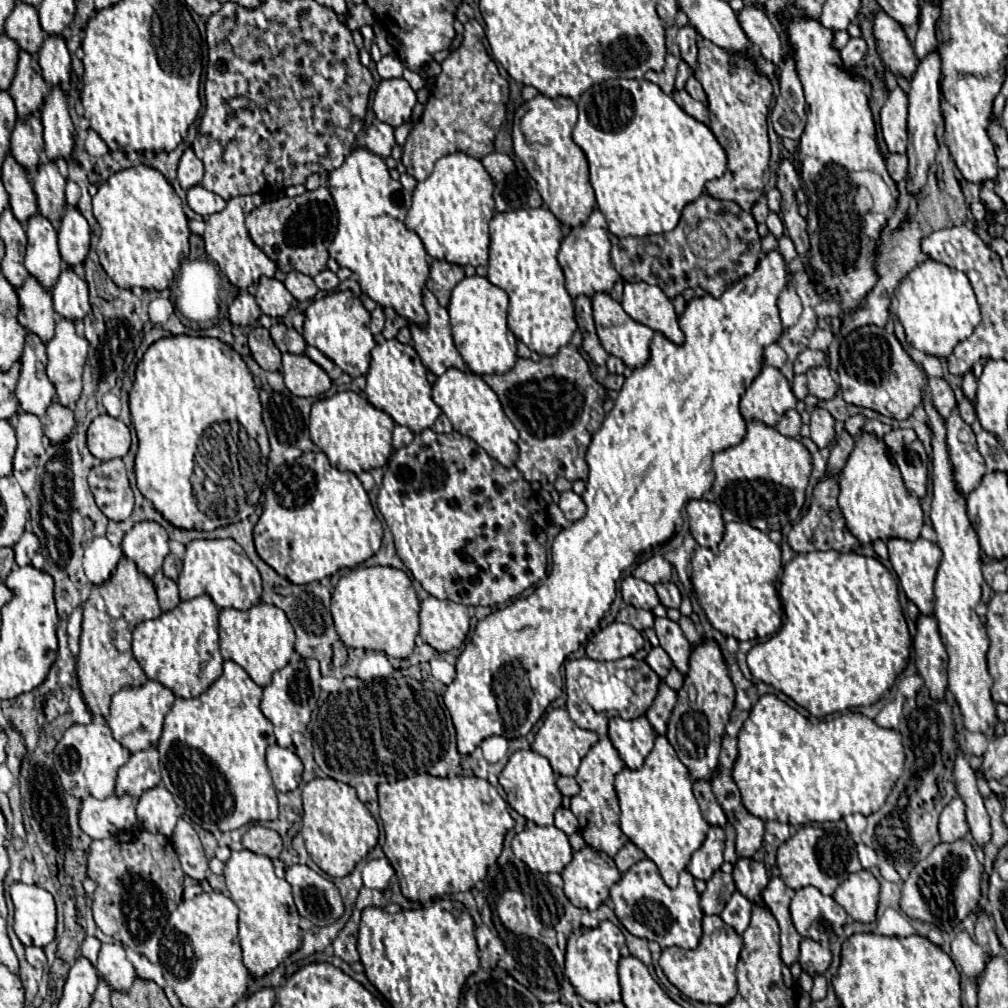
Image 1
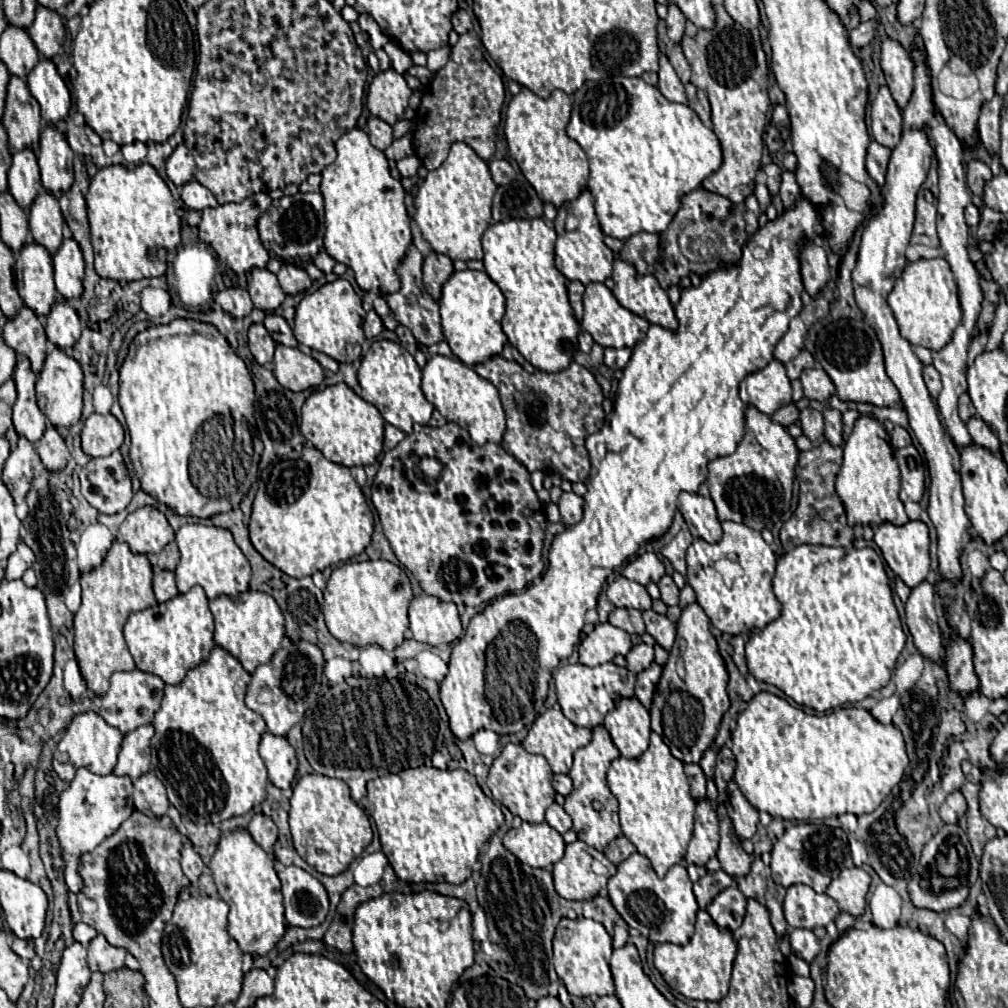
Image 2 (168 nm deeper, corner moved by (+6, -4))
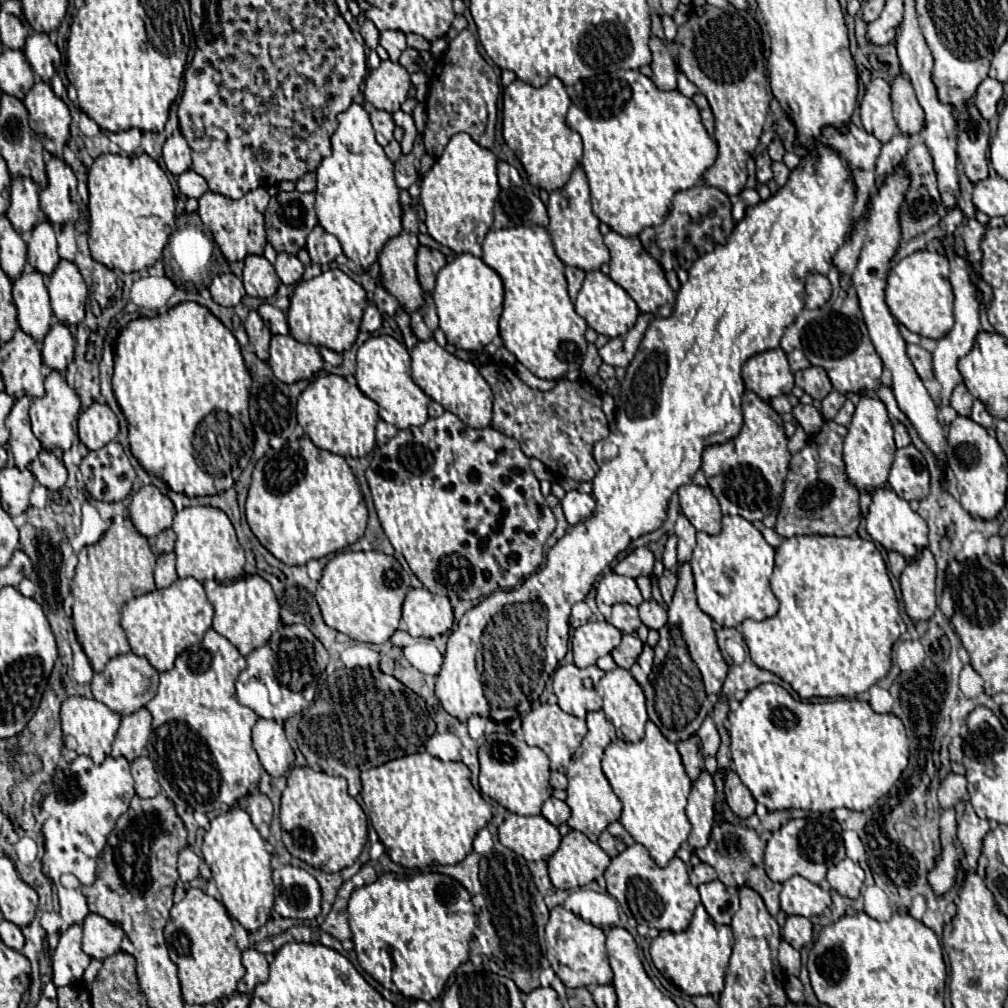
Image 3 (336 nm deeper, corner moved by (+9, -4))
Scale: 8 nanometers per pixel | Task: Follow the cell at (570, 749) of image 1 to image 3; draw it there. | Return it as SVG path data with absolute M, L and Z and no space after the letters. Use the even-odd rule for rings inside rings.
M541 704L539 708L535 708L535 710L531 710L529 714L523 716L525 742L529 746L539 746L549 756L551 770L557 770L557 772L565 770L565 764L575 754L575 750L579 748L579 744L581 744L585 734L587 734L585 720L563 712L557 704Z

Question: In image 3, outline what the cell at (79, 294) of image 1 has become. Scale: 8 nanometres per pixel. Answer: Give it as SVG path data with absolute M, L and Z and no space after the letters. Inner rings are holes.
M55 322L51 326L51 330L47 332L43 346L41 346L43 364L47 368L63 374L67 370L69 362L73 360L73 348L75 348L75 340L73 340L69 328L63 326L61 322Z

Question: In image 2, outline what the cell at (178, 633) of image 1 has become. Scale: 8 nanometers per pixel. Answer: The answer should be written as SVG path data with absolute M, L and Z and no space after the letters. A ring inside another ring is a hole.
M200 586L186 594L178 594L170 602L136 612L124 624L124 638L136 662L136 668L160 676L166 684L178 686L186 674L208 660L214 650L214 622L208 608L208 598Z

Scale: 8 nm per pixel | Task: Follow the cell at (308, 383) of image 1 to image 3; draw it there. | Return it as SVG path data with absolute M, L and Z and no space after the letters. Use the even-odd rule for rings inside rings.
M273 336L269 354L269 366L273 374L285 384L313 378L323 368L323 358L317 346L297 342L291 336Z

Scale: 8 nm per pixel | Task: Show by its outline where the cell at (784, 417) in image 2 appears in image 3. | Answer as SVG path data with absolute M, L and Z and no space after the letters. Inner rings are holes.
M777 396L777 398L771 398L771 406L779 414L791 412L791 408L793 408L793 396Z

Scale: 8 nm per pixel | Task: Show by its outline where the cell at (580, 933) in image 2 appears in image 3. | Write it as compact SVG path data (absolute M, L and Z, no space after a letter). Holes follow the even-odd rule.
M563 906L551 908L551 916L545 926L545 946L547 946L547 960L551 968L567 988L611 982L613 972L605 952L605 932L599 926L583 922L579 916L565 910Z

